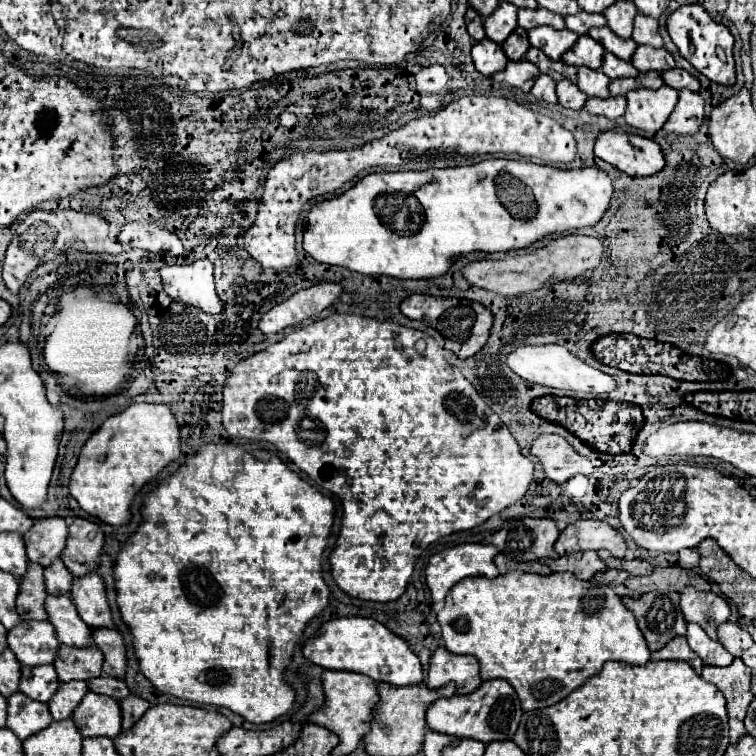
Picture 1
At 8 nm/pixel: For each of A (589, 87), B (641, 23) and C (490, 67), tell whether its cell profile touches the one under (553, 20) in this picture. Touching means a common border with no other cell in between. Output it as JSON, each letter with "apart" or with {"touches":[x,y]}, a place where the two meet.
{"A":"apart","B":"apart","C":"apart"}

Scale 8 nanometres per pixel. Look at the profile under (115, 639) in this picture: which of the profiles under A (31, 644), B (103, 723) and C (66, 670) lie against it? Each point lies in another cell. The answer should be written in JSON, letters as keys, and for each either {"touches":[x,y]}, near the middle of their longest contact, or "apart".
{"A":"apart","B":"apart","C":{"touches":[102,655]}}

